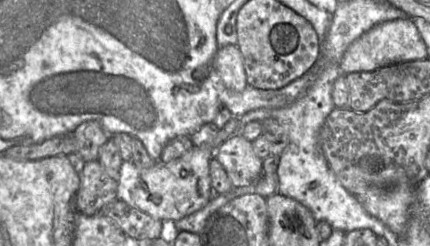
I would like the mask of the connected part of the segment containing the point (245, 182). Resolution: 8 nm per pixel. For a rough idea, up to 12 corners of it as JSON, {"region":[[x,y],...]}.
{"region":[[241,134],[214,153],[234,188],[254,185],[263,160]]}

